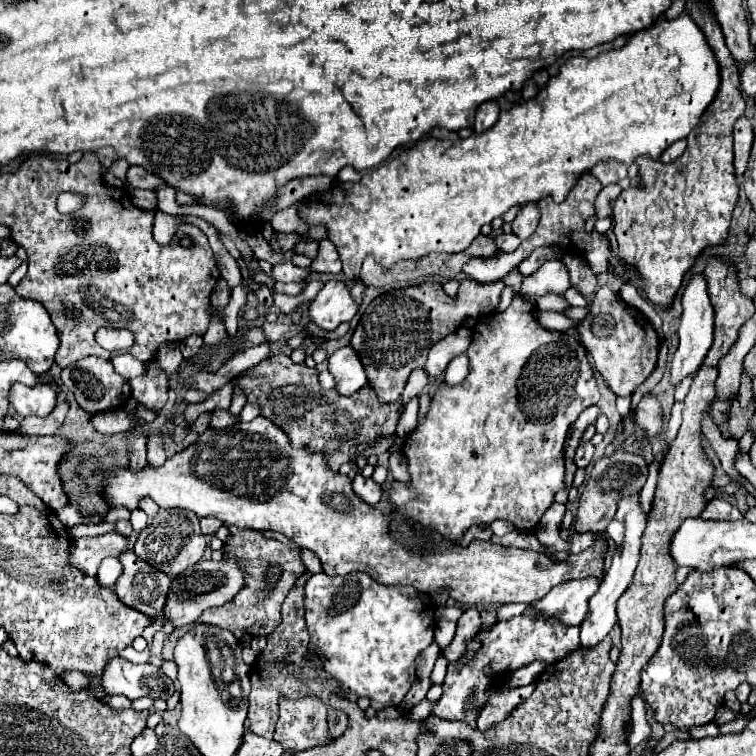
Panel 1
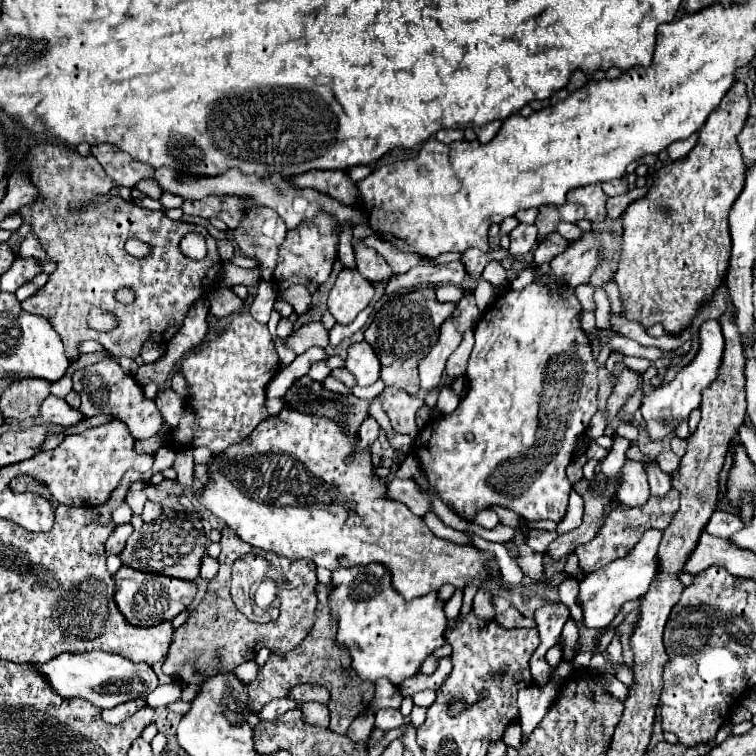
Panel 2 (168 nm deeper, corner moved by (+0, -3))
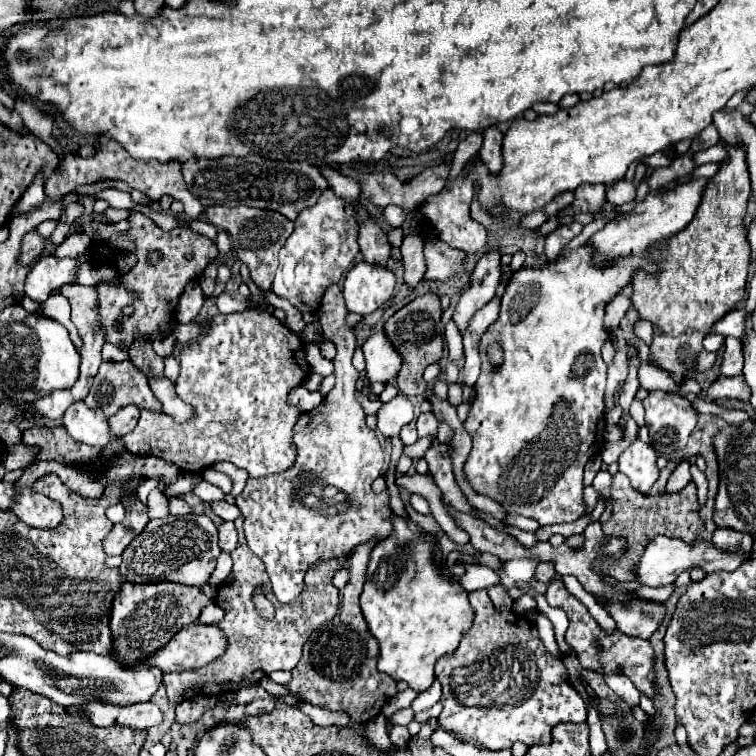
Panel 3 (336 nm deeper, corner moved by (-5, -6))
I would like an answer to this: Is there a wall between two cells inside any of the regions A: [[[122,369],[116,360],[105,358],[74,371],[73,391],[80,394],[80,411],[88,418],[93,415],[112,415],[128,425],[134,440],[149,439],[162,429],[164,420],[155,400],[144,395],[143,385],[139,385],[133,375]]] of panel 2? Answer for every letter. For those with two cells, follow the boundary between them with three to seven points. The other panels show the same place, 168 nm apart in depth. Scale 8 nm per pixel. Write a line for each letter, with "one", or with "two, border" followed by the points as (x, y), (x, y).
A: one

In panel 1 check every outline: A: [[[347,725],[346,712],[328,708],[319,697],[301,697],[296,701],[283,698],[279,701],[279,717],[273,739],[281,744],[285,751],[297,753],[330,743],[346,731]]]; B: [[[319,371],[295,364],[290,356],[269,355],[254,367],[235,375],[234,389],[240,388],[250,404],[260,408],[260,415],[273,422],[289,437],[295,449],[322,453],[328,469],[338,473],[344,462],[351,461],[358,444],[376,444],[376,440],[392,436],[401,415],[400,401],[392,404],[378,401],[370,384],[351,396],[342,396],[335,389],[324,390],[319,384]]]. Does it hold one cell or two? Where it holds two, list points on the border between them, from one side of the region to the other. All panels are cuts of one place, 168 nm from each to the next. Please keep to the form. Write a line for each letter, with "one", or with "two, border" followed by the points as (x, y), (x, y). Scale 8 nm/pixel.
A: two, border (328, 708), (326, 710), (326, 724), (330, 740)
B: one

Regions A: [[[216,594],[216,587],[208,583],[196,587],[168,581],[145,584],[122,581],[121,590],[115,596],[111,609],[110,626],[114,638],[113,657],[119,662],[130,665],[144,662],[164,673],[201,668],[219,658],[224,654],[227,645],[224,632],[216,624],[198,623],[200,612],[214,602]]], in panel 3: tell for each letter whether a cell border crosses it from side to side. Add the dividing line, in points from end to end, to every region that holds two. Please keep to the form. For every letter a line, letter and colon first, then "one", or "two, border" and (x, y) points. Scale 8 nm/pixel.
A: two, border (197, 623), (191, 622), (186, 624), (167, 643), (149, 653), (143, 661)

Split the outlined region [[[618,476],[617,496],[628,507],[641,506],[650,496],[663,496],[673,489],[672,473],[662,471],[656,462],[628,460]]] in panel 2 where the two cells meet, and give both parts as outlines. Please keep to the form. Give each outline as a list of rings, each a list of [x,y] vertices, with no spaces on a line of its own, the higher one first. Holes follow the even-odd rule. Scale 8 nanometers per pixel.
[[[628,460],[624,463],[619,476],[617,496],[623,505],[636,507],[646,504],[651,496],[645,462]]]
[[[645,462],[645,468],[648,474],[651,496],[663,496],[669,493],[670,489],[673,489],[671,486],[672,473],[662,471],[656,462]]]

